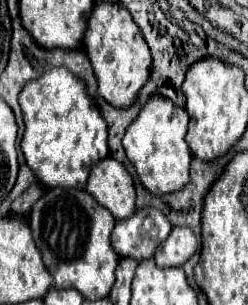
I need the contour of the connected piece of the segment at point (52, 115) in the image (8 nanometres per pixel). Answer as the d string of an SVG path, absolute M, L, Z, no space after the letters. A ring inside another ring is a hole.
M54 67L44 77L30 81L20 93L20 105L24 111L24 135L20 141L22 153L34 175L48 187L80 187L84 189L92 165L110 155L108 149L108 127L100 117L98 109L92 109L92 99L86 93L86 85L74 77L66 67Z

